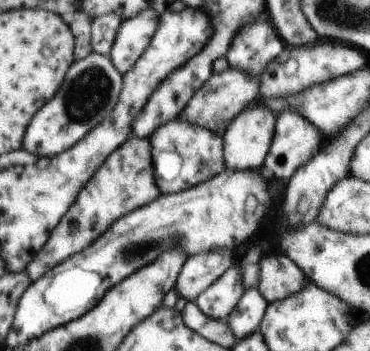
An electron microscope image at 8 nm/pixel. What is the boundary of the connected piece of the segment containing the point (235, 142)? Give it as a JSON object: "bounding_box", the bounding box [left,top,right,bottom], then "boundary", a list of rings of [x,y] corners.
{"bounding_box":[222,104,276,170],"boundary":[[[264,104],[243,109],[222,133],[225,167],[236,170],[262,168],[274,135],[276,116]]]}

